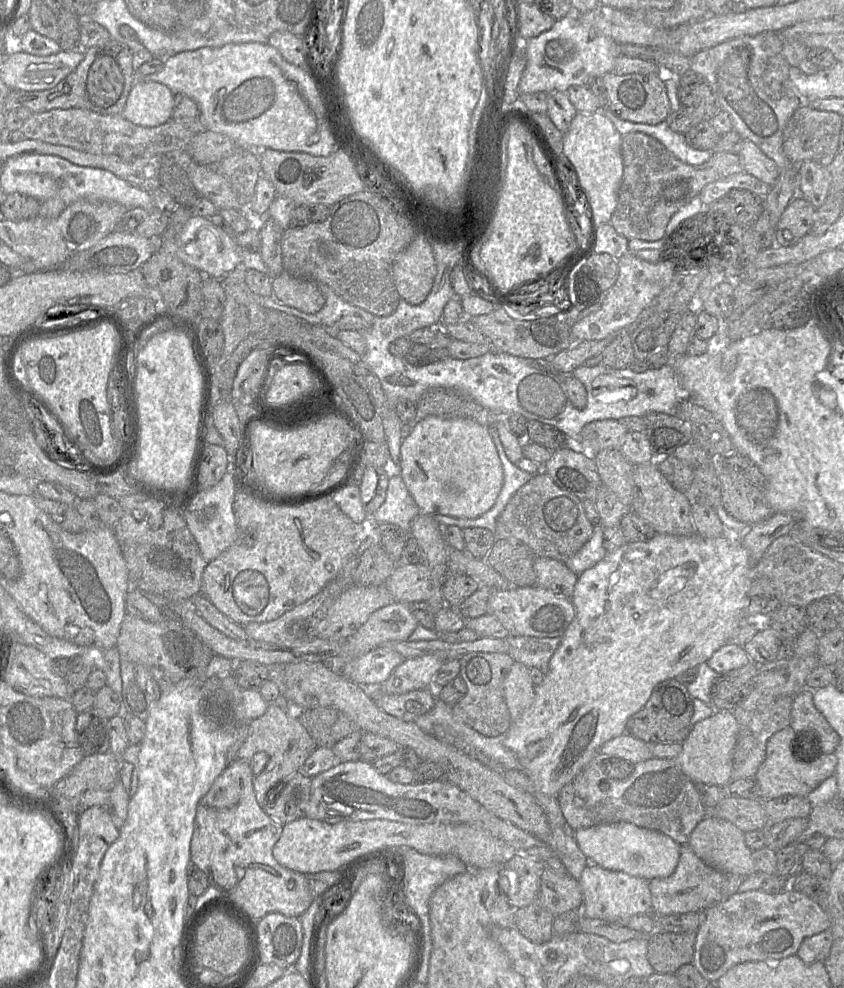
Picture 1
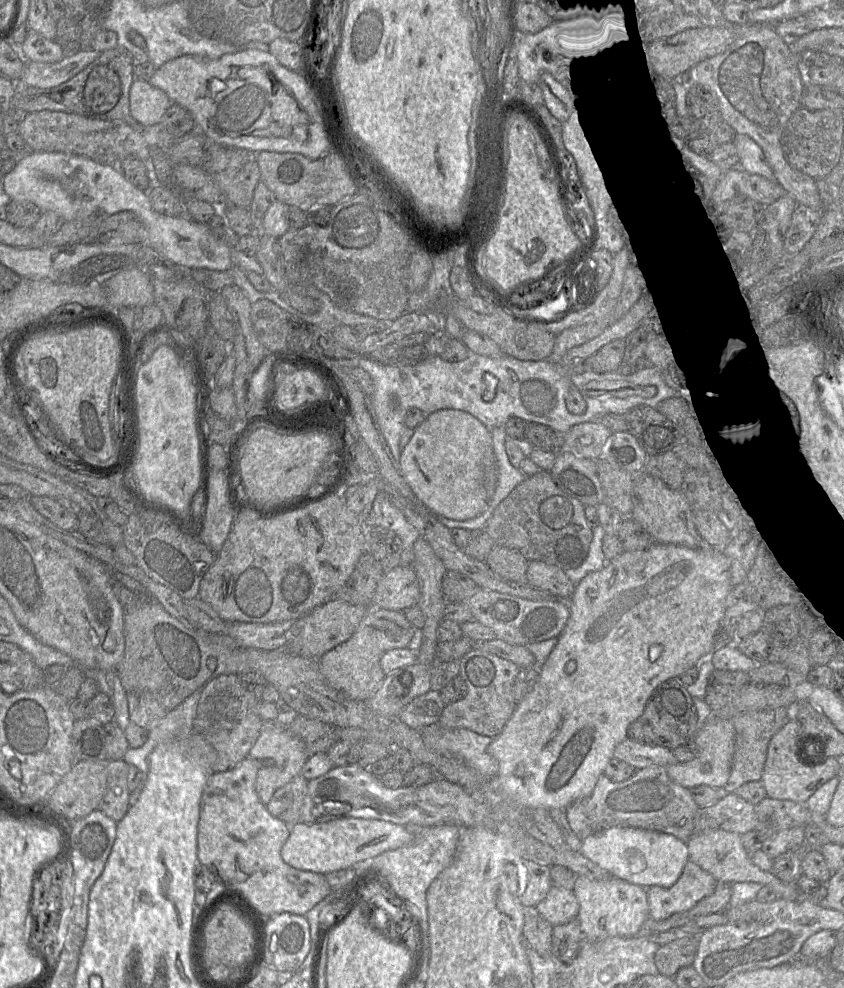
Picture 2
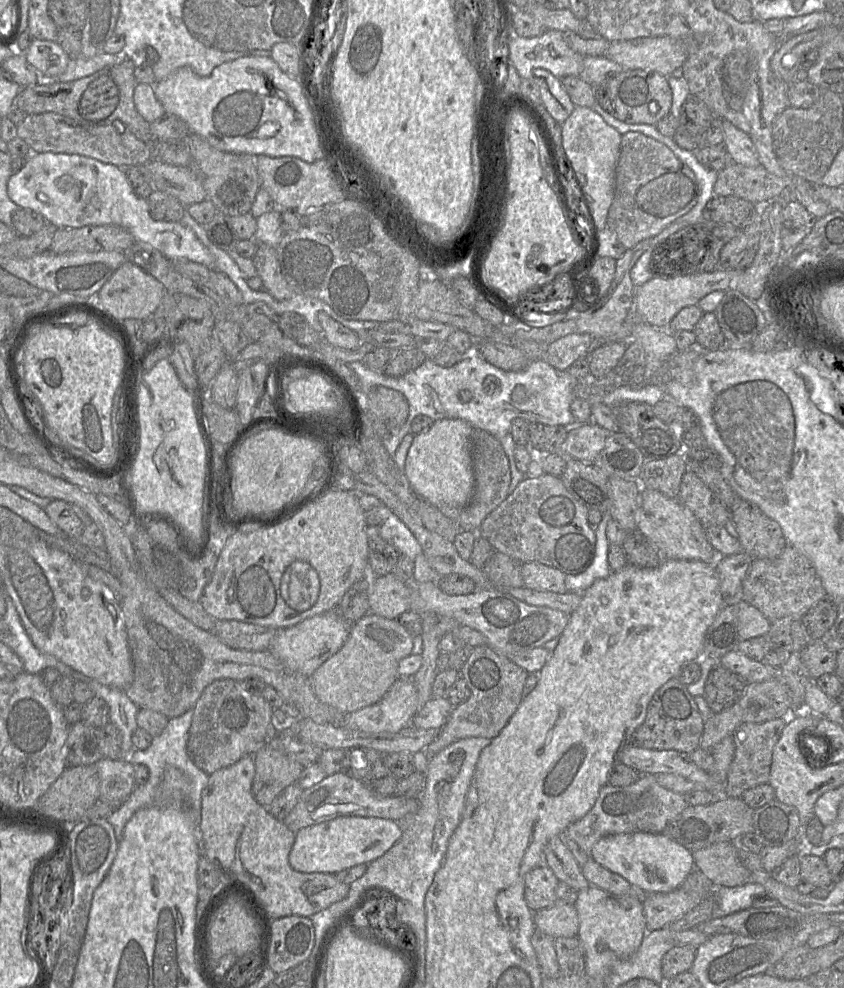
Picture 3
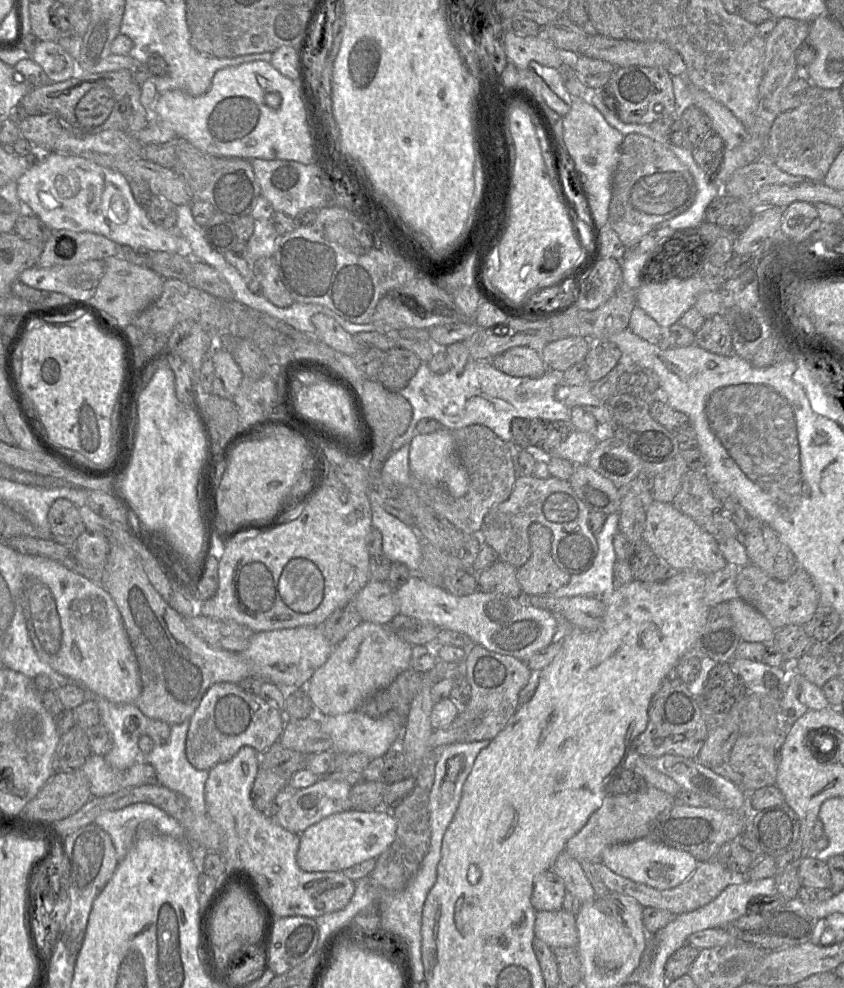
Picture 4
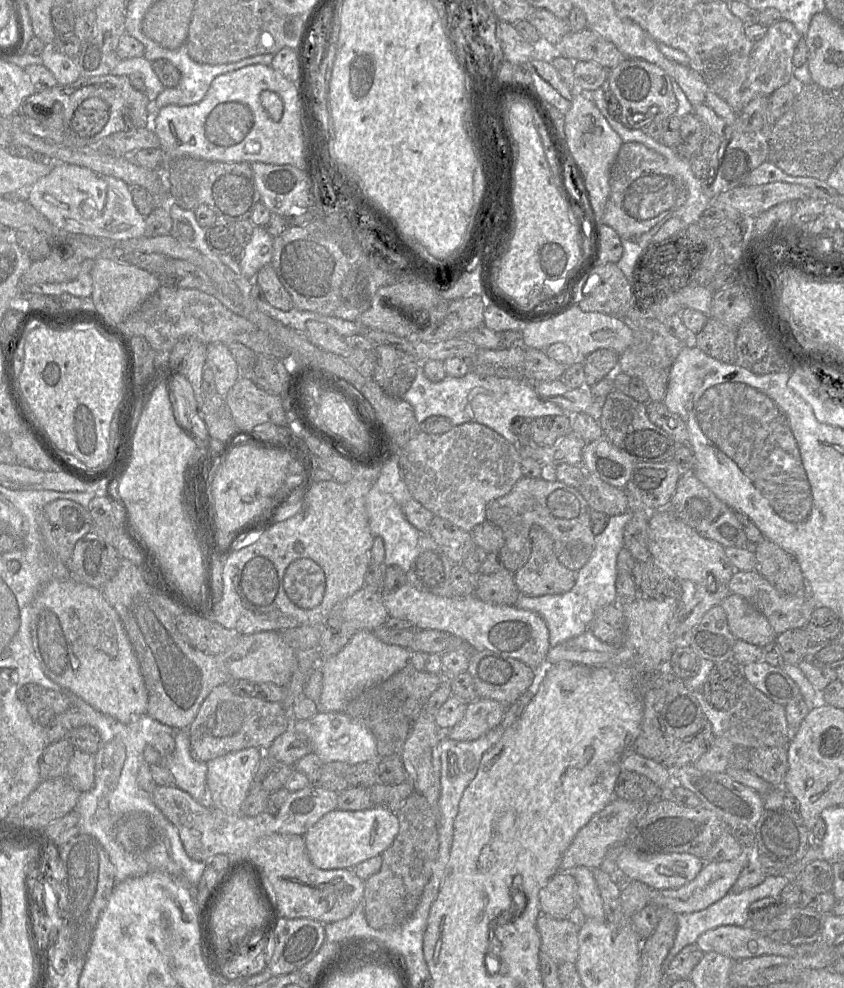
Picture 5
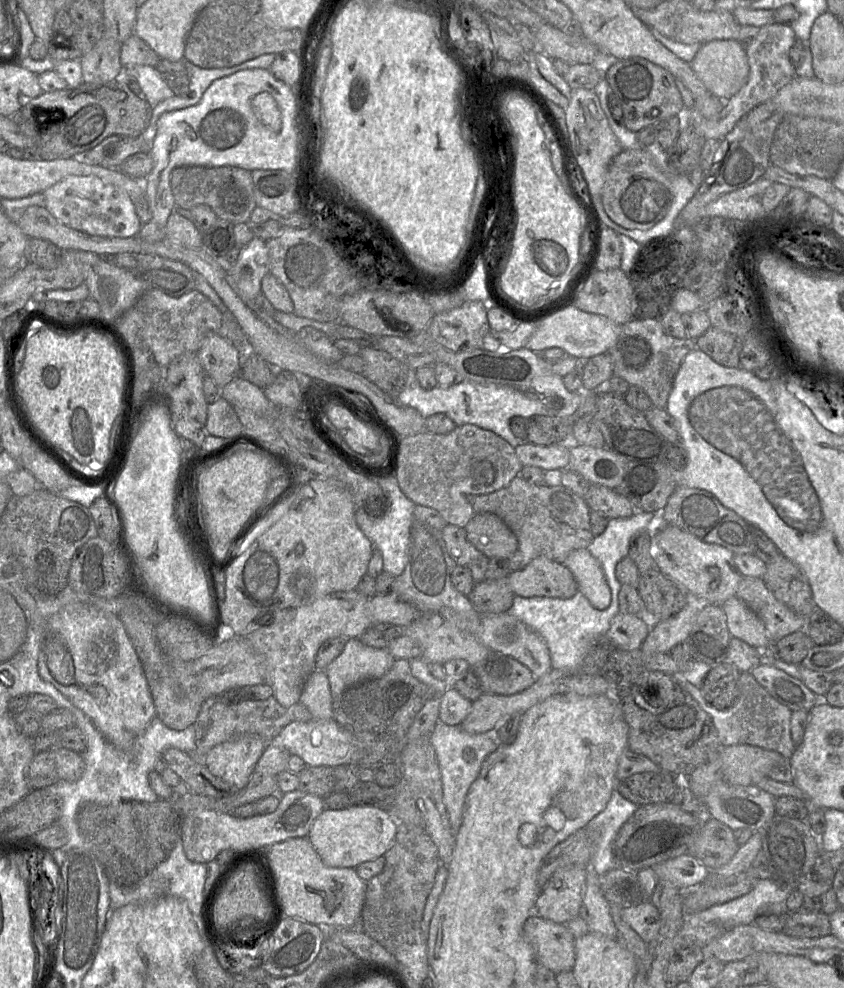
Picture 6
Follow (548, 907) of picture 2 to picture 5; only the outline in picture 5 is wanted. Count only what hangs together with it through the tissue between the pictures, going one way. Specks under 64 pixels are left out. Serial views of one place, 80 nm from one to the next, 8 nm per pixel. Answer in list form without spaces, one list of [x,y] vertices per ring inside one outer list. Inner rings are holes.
[[[541,913],[536,920],[541,946],[558,965],[566,962],[576,963],[578,959],[579,928],[568,918],[556,919]]]

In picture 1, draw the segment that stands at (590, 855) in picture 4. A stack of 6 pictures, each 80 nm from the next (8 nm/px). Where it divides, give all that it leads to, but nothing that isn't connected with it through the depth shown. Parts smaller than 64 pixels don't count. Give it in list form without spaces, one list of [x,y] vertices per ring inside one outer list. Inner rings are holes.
[[[597,755],[556,796],[563,816],[570,827],[573,830],[578,830],[600,824],[625,821],[639,827],[659,831],[670,836],[680,845],[688,844],[691,832],[707,815],[707,809],[701,802],[696,783],[682,772],[675,760],[653,757],[638,762],[634,764],[629,777],[616,780],[610,778],[601,768],[601,761],[604,757],[611,756]]]

